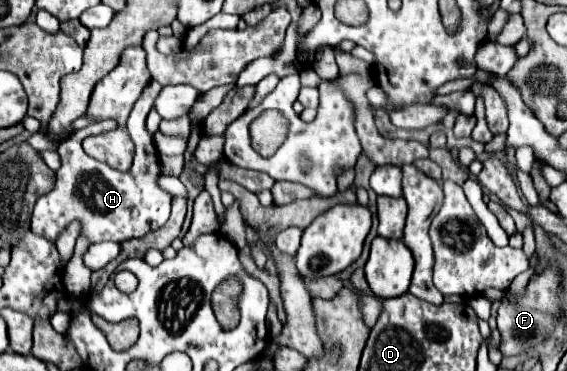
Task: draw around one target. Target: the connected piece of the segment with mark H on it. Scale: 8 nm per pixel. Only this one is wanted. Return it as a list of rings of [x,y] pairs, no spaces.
[[[151,81],[147,89],[143,91],[143,95],[137,99],[127,119],[127,131],[135,143],[135,159],[127,173],[121,173],[101,161],[95,161],[81,147],[81,141],[85,137],[83,133],[111,131],[113,127],[117,127],[117,121],[107,119],[107,121],[91,123],[89,127],[79,129],[67,139],[63,139],[63,143],[57,149],[63,165],[57,171],[55,187],[47,195],[43,195],[35,205],[33,219],[31,219],[33,233],[43,235],[49,241],[55,241],[65,225],[69,225],[73,219],[79,219],[83,225],[81,233],[89,237],[91,243],[99,243],[99,241],[121,243],[133,237],[147,235],[149,231],[157,231],[159,227],[167,223],[171,213],[171,195],[157,187],[159,157],[153,145],[153,137],[145,129],[147,113],[151,111],[159,91],[161,91],[161,85],[157,81]]]

